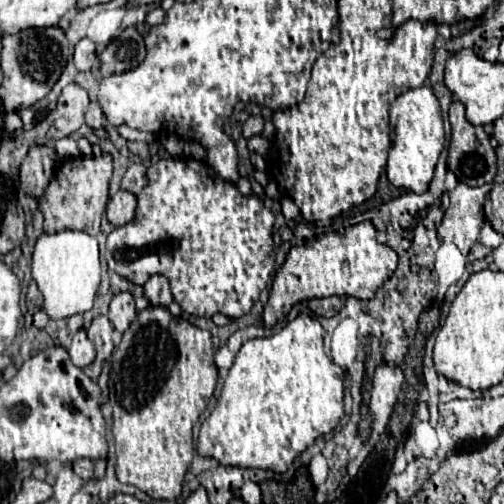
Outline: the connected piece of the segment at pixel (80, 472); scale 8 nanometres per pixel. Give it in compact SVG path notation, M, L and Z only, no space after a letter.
M87 458L77 460L77 462L73 464L73 472L75 472L77 476L81 476L81 478L87 482L87 480L93 476L93 462L87 460Z

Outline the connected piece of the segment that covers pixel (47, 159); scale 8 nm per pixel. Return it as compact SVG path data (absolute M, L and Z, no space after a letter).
M31 146L21 164L21 186L33 198L39 198L47 188L55 169L56 152L47 146Z

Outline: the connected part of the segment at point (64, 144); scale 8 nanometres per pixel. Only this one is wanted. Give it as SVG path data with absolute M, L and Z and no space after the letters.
M61 138L55 142L55 150L59 156L79 156L77 142L73 138Z

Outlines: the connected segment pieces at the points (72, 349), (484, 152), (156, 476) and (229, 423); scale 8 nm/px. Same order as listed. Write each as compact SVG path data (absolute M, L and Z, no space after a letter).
M83 328L73 336L73 342L69 346L69 356L71 356L73 364L79 368L85 368L95 360L95 346L91 344L91 340L87 338Z
M461 102L451 104L449 122L451 122L451 140L449 140L449 156L447 156L449 170L457 176L459 182L467 186L483 186L483 184L493 182L497 174L497 158L483 126L473 126L467 122L465 106Z
M149 306L139 312L137 320L131 322L131 326L125 330L121 344L113 350L113 364L109 374L109 404L113 406L117 478L125 484L137 486L157 500L179 498L185 472L195 454L191 428L207 408L207 396L213 394L215 384L217 366L213 362L211 334L207 330L189 324L185 318L173 318L167 308Z
M299 314L279 332L265 338L247 340L229 368L223 392L213 412L201 424L197 452L201 456L215 458L219 464L285 472L295 456L311 446L315 438L331 432L343 416L343 370L331 358L327 358L323 336L325 330L319 320L309 314Z

